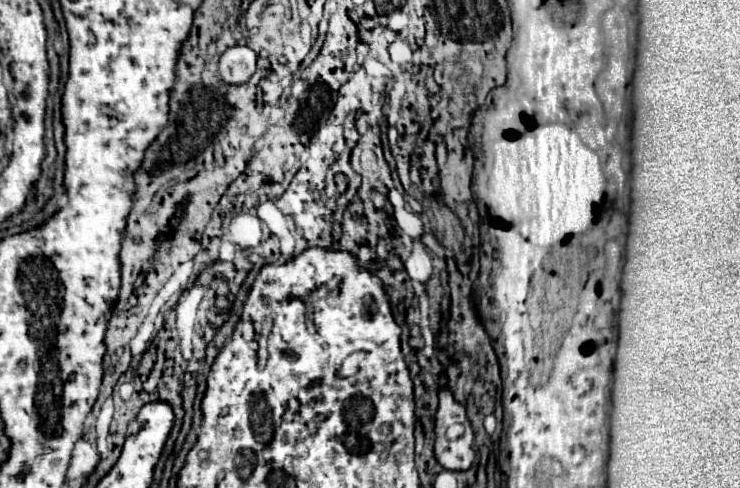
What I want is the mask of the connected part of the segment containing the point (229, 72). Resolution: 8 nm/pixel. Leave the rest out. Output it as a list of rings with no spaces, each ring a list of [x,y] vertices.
[[[248,46],[228,48],[219,59],[219,75],[229,85],[243,85],[255,73],[258,55]]]

